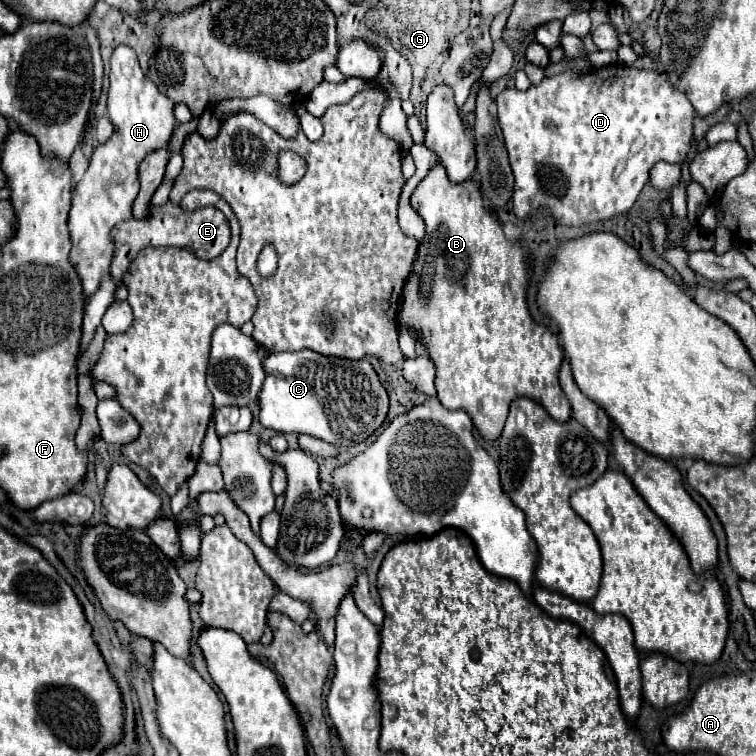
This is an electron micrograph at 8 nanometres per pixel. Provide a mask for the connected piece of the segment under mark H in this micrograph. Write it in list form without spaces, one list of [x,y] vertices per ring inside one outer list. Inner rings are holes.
[[[118,45],[110,61],[108,91],[108,115],[112,117],[114,135],[92,151],[90,167],[74,187],[68,217],[72,241],[70,263],[82,281],[82,295],[86,301],[100,289],[102,279],[110,275],[114,257],[112,229],[116,223],[132,217],[132,203],[140,191],[138,167],[148,153],[166,147],[176,125],[172,109],[174,103],[168,101],[168,97],[160,93],[152,79],[140,69],[136,51],[128,45]]]

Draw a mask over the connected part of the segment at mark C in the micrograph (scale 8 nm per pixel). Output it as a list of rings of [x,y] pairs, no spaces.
[[[310,349],[300,351],[282,351],[272,353],[262,361],[266,371],[266,379],[260,391],[260,423],[262,427],[274,429],[276,433],[304,433],[318,437],[334,447],[352,447],[364,439],[368,439],[386,419],[388,413],[388,395],[382,383],[376,377],[372,365],[362,361],[350,361],[340,357],[326,357]]]

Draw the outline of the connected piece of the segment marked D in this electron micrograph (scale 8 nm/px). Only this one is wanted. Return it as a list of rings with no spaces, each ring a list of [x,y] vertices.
[[[628,65],[606,67],[606,79],[596,73],[562,71],[544,77],[542,83],[526,91],[506,87],[498,97],[498,121],[506,139],[510,167],[514,171],[514,213],[520,221],[530,221],[538,211],[546,211],[562,225],[584,225],[624,215],[638,199],[654,163],[684,163],[694,131],[694,107],[684,93],[668,83],[664,73],[636,69]]]

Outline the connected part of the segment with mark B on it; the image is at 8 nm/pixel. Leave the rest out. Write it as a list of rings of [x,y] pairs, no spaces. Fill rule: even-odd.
[[[436,165],[414,189],[410,205],[424,219],[426,235],[418,245],[412,273],[406,279],[398,319],[416,339],[424,341],[436,365],[438,401],[446,409],[464,409],[484,441],[496,441],[500,437],[510,403],[518,397],[528,397],[544,405],[558,423],[566,423],[570,419],[570,403],[558,383],[564,353],[558,351],[556,335],[532,321],[526,307],[526,253],[520,245],[504,237],[498,219],[484,207],[478,185],[472,179],[462,185],[452,185],[442,165]]]

